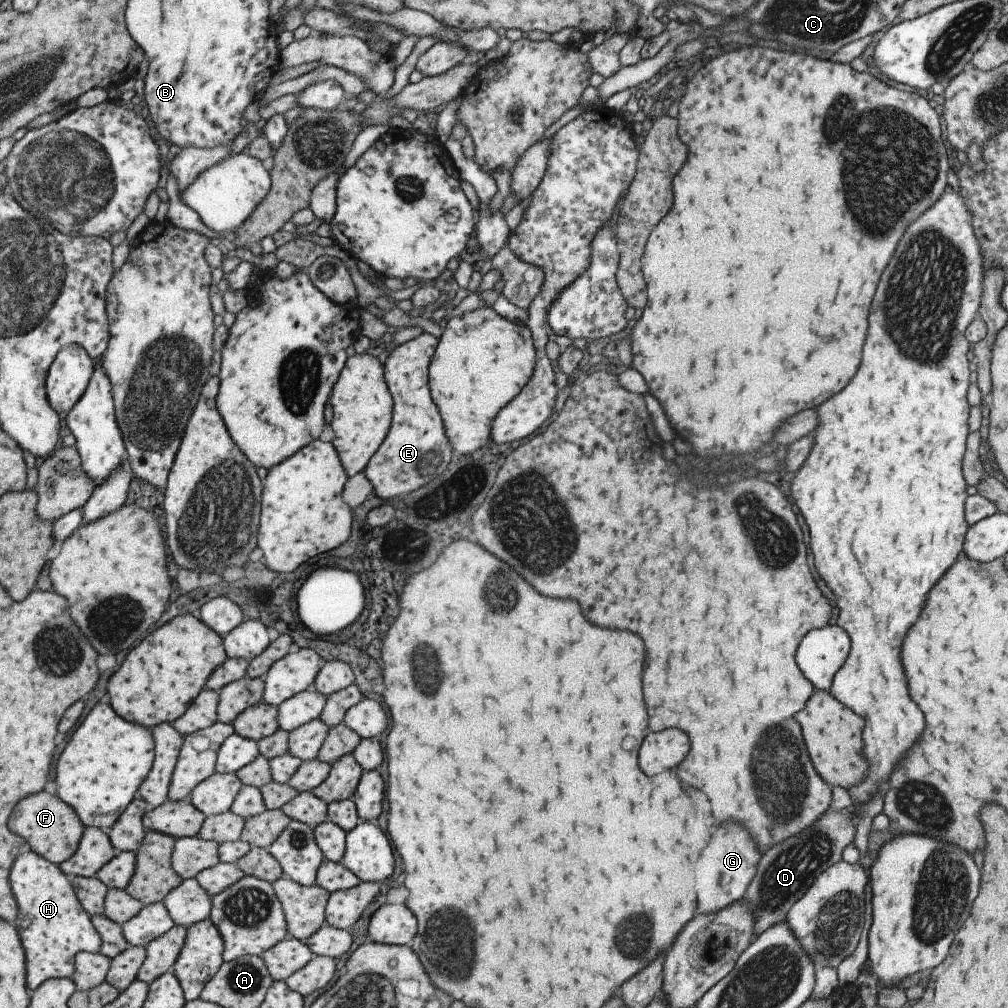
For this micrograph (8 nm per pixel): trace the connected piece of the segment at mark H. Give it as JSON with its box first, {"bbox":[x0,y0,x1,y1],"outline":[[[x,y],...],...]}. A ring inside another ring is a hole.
{"bbox":[9,848,101,991],"outline":[[[29,848],[19,854],[11,866],[9,884],[18,912],[13,924],[24,948],[24,971],[29,991],[49,977],[69,979],[74,969],[74,956],[79,951],[97,953],[101,946],[100,936],[79,904],[69,879],[58,865],[46,861]]]}

